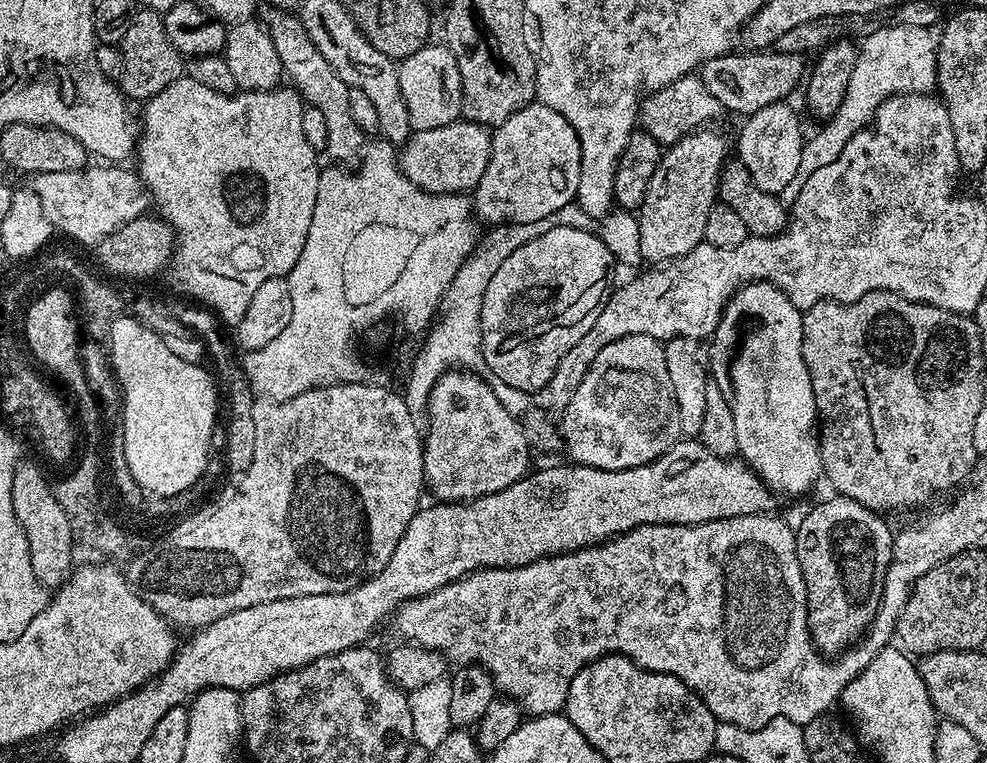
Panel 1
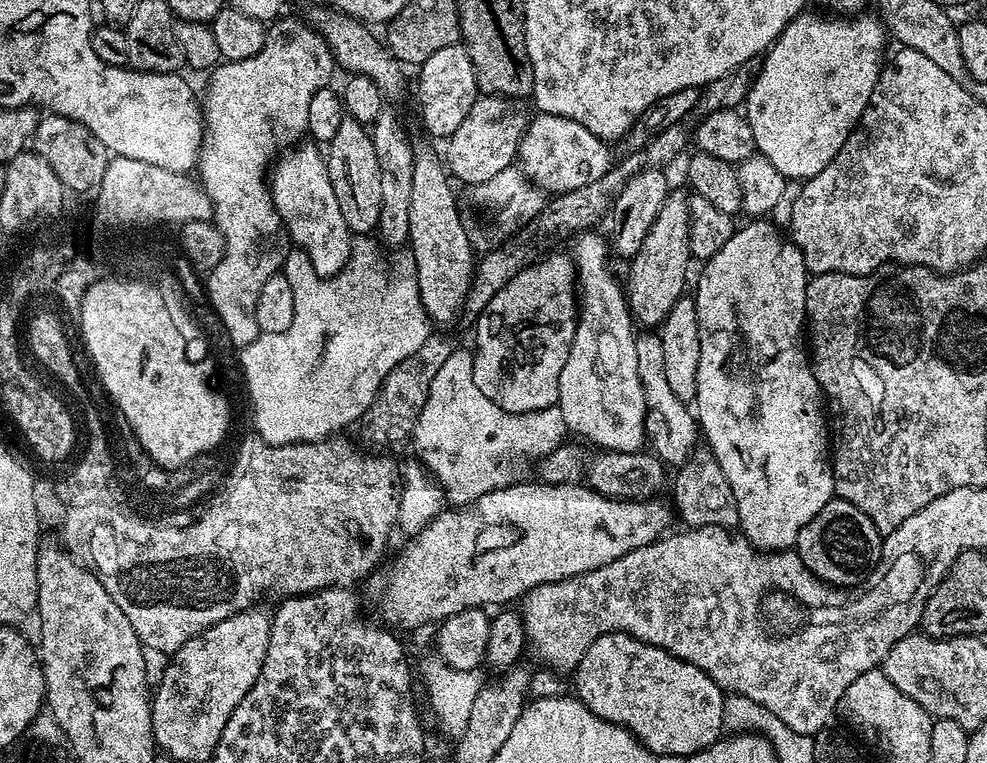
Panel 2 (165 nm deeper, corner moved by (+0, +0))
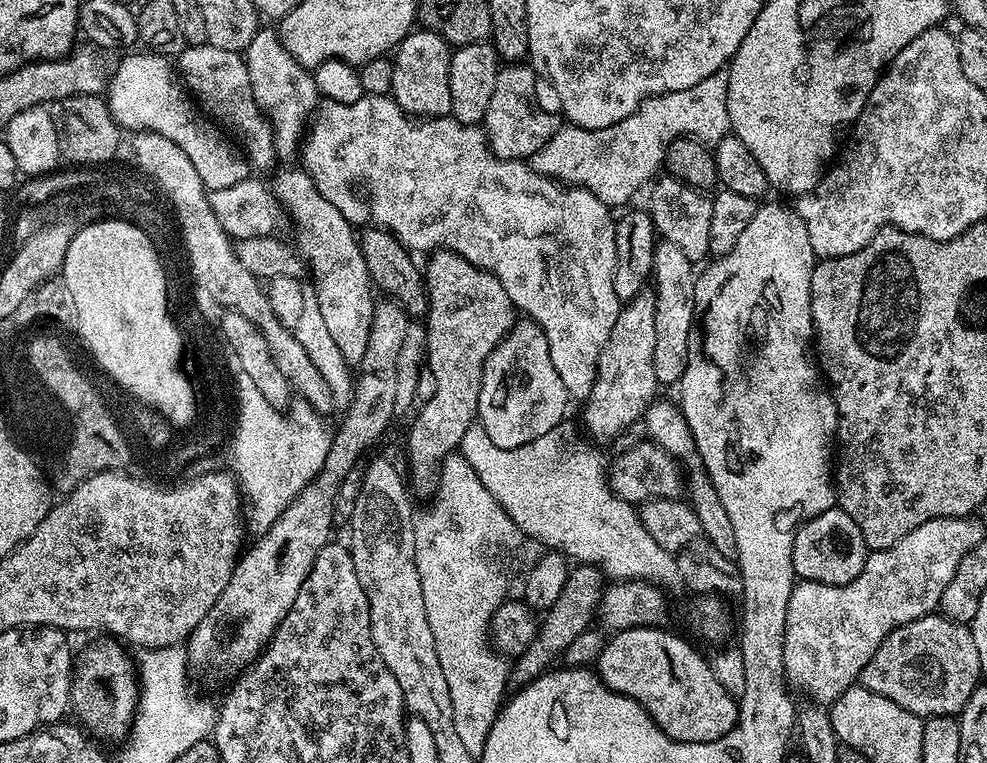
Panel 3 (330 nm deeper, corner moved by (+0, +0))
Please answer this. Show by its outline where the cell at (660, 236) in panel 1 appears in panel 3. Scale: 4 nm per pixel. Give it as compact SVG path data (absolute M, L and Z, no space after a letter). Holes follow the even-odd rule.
M645 290L627 301L621 307L618 318L614 322L614 330L610 330L610 338L606 338L606 346L598 358L596 381L590 390L588 399L583 401L584 424L588 432L596 440L612 440L620 436L632 423L639 421L649 404L657 397L658 385L654 374L654 310L656 309L655 291Z

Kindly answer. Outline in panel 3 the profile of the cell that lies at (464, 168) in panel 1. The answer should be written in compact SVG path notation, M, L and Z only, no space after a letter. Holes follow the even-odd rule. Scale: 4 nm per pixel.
M512 62L501 67L498 82L494 82L494 95L482 121L488 145L499 160L527 161L556 132L558 121L536 101L536 80L538 76L527 63Z

